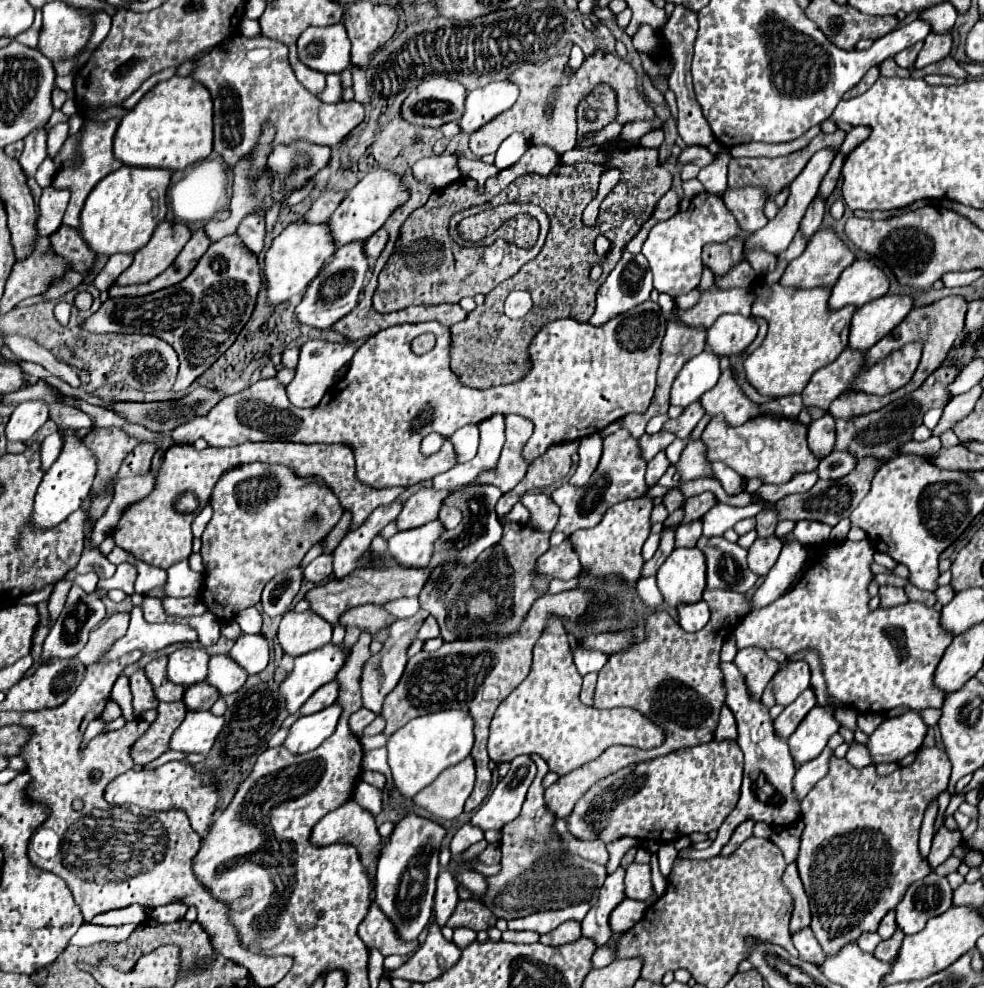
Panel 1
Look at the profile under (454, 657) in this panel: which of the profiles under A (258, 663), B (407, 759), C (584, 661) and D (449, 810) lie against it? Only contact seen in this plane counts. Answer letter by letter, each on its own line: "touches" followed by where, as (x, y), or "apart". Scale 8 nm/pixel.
A: apart
B: touches (440, 711)
C: apart
D: touches (474, 781)

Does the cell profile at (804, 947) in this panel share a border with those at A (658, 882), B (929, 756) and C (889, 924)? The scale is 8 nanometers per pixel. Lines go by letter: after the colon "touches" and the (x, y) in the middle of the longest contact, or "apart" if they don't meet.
A: apart
B: touches (817, 940)
C: apart

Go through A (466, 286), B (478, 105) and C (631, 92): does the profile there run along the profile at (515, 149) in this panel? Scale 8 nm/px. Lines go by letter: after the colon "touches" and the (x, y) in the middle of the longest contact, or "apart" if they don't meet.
A: touches (517, 160)
B: apart
C: touches (511, 134)

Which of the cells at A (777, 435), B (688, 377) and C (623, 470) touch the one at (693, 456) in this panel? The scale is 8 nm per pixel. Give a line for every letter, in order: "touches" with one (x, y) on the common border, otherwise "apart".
A: touches (703, 451)
B: apart
C: apart

